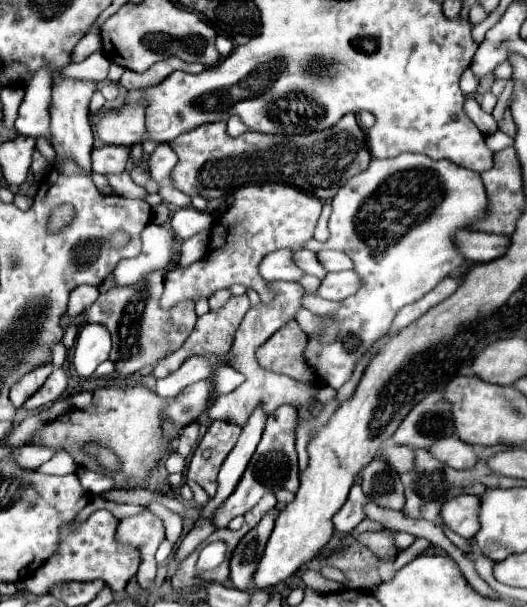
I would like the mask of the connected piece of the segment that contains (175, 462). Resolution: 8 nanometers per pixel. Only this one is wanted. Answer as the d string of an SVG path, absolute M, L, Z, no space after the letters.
M173 452L165 464L169 474L182 473L185 469L185 465L185 459L178 455L177 452Z

